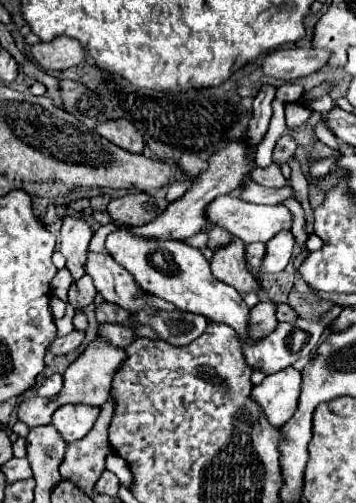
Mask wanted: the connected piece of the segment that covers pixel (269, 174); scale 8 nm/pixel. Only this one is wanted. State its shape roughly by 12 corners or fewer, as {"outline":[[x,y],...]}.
{"outline":[[279,165],[255,167],[251,181],[263,187],[285,187]]}

